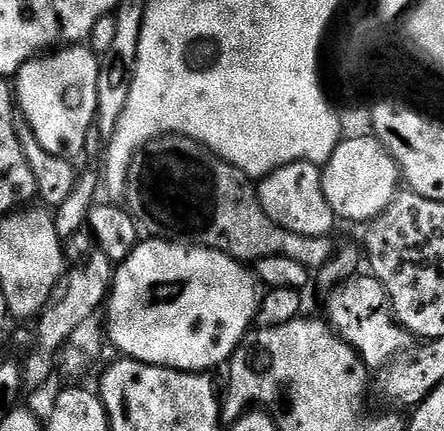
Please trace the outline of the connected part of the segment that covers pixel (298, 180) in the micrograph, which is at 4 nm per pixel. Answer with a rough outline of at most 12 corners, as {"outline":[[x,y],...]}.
{"outline":[[304,159],[259,180],[262,209],[302,237],[331,236],[338,216],[321,168]]}

